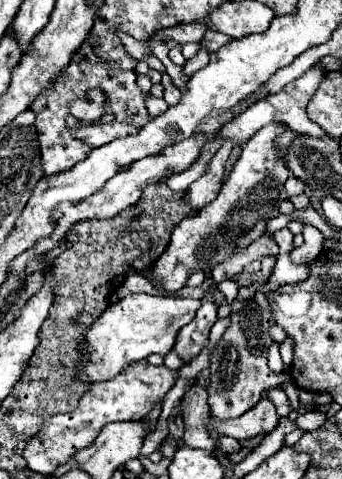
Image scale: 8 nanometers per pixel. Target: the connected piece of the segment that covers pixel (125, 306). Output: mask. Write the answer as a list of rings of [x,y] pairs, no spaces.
[[[130,294],[126,298],[122,298],[120,302],[108,306],[108,310],[84,332],[86,336],[86,344],[84,348],[90,350],[90,364],[80,368],[78,378],[86,380],[86,382],[102,382],[102,380],[112,380],[116,374],[122,372],[124,366],[144,360],[150,354],[162,354],[166,356],[174,344],[174,336],[176,332],[186,326],[188,322],[194,320],[196,310],[200,306],[199,299],[183,299],[175,296],[152,296],[152,294]]]

